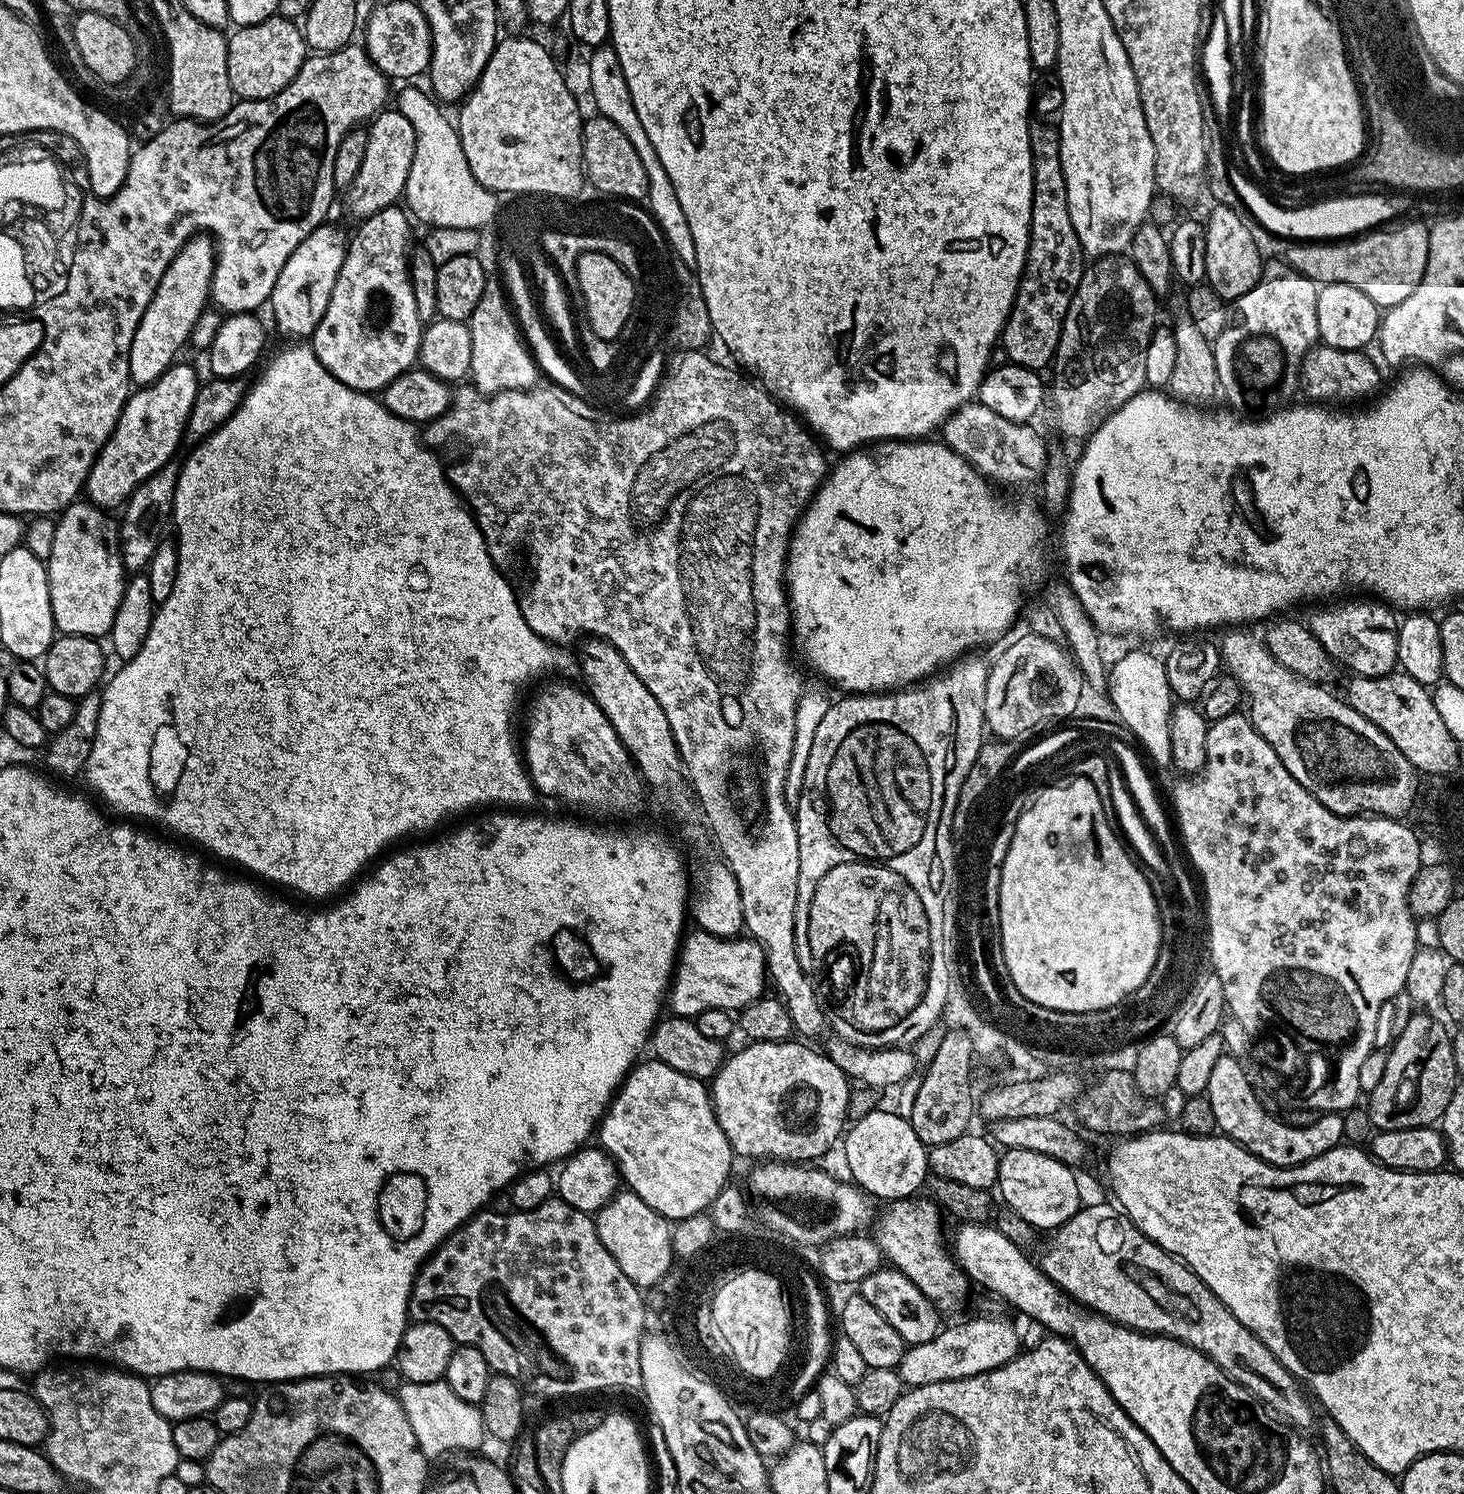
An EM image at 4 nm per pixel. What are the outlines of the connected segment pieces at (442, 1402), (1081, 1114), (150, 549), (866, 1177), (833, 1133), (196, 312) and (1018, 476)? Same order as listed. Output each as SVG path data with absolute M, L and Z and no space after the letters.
M443 1380L410 1384L405 1382L398 1393L402 1410L406 1410L406 1418L410 1418L410 1427L414 1429L414 1438L418 1438L418 1446L429 1458L447 1457L453 1452L475 1453L486 1441L484 1419L479 1407L470 1402L462 1402L454 1390Z
M1112 1068L1097 1078L1096 1084L1083 1089L1077 1095L1074 1105L1076 1116L1092 1132L1101 1132L1111 1138L1127 1138L1138 1136L1141 1132L1159 1129L1164 1120L1164 1108L1159 1099L1147 1096L1138 1090L1136 1077L1131 1071L1123 1072L1120 1068Z
M177 459L169 460L131 493L123 507L124 514L120 517L118 535L121 560L125 571L129 573L138 574L145 571L153 558L154 550L160 543L162 522L167 521L172 511L173 496L176 493L177 479L180 477L180 465Z
M895 1110L868 1112L856 1125L843 1133L844 1160L857 1188L863 1188L877 1201L906 1200L925 1187L930 1176L928 1148L914 1134L911 1119L900 1116Z
M788 1040L778 1042L745 1043L741 1052L727 1057L724 1065L710 1081L712 1108L718 1118L718 1126L726 1134L733 1153L740 1156L760 1156L785 1162L816 1162L820 1155L841 1139L845 1131L844 1115L848 1112L849 1077L834 1066L823 1051L815 1052L804 1044L792 1044Z
M208 234L191 236L178 250L174 262L166 266L154 298L144 306L144 313L134 330L128 351L128 375L136 386L152 384L177 363L180 347L189 343L189 336L199 315L209 307L212 275L216 269L216 246Z
M979 400L959 407L938 429L939 439L966 461L970 461L986 480L999 484L1037 483L1045 472L1047 443L1031 423L1016 423L997 414Z

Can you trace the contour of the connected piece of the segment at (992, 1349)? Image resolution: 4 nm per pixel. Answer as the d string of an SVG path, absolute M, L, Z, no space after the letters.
M974 1318L943 1327L930 1342L909 1345L896 1369L903 1385L911 1388L976 1377L998 1369L1019 1355L1022 1345L1017 1330L1006 1320Z

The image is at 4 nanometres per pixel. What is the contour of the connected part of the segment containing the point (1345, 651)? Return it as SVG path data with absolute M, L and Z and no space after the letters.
M1356 598L1345 599L1348 600L1345 604L1336 605L1336 602L1332 602L1327 606L1317 607L1320 608L1317 612L1306 617L1306 625L1336 664L1345 664L1349 673L1358 676L1385 676L1397 667L1397 613L1376 598L1352 599Z

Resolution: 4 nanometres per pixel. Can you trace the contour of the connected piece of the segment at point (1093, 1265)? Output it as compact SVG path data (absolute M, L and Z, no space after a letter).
M1115 1203L1092 1204L1081 1207L1065 1224L1051 1233L1044 1253L1038 1257L1040 1269L1059 1286L1067 1296L1084 1305L1097 1316L1122 1324L1138 1332L1154 1336L1169 1336L1188 1344L1194 1350L1206 1353L1230 1379L1238 1382L1272 1413L1273 1416L1291 1424L1297 1430L1305 1430L1312 1424L1312 1412L1304 1401L1301 1385L1278 1358L1249 1328L1242 1326L1238 1318L1194 1274L1183 1260L1176 1259L1162 1250L1150 1238L1136 1229L1134 1222Z

